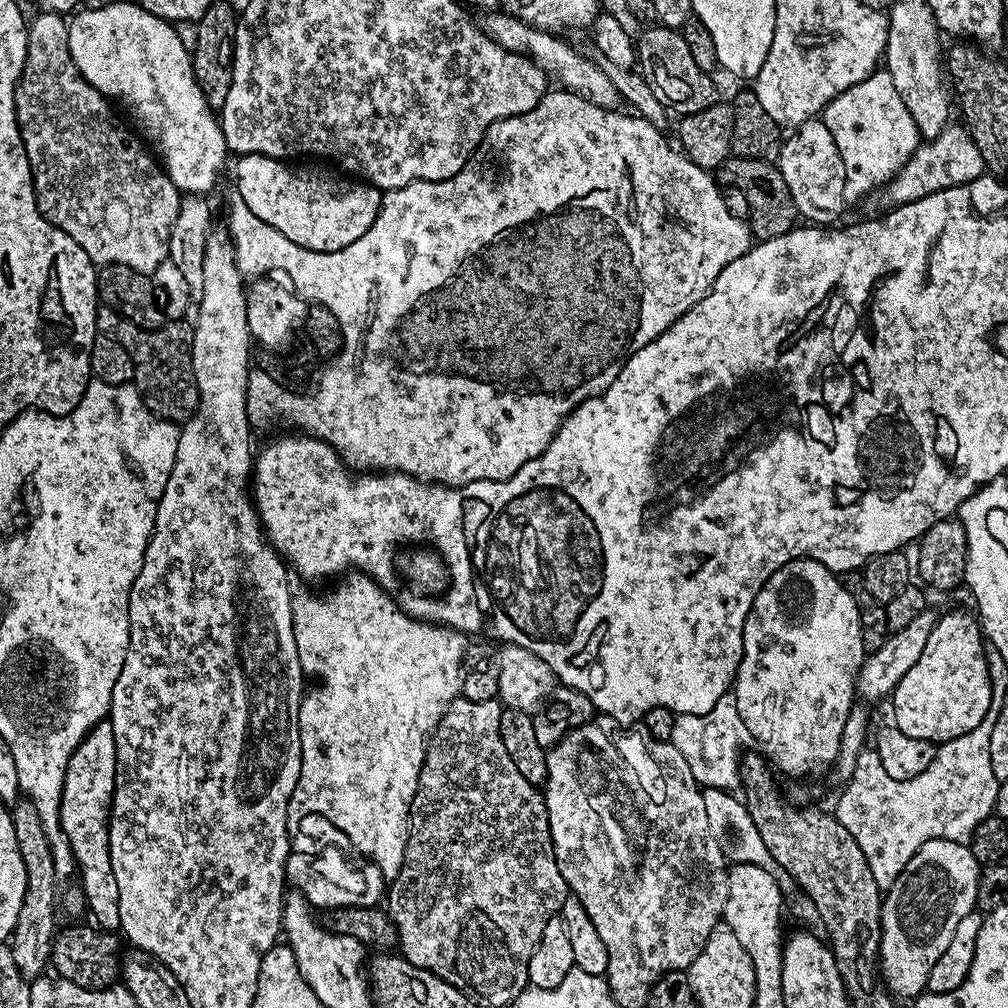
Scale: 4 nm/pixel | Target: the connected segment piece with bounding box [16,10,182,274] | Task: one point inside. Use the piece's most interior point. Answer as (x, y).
(93, 179)

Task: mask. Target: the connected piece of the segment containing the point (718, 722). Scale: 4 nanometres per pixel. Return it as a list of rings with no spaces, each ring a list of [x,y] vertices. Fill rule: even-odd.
[[[734,692],[723,695],[706,714],[679,713],[670,738],[676,752],[682,754],[686,766],[690,766],[690,774],[697,784],[704,788],[725,790],[735,789],[734,786],[740,784],[740,750],[748,745],[752,746],[753,742],[749,728],[738,714],[737,696]]]

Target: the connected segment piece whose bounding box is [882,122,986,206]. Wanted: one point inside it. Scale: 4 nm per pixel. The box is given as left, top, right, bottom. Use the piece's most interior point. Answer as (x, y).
(951, 159)

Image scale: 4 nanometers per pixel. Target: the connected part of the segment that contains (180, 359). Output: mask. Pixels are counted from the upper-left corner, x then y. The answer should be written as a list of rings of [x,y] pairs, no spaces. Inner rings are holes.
[[[100,306],[94,312],[94,328],[99,335],[114,338],[114,342],[122,342],[122,346],[126,346],[126,354],[130,354],[134,362],[135,387],[139,388],[149,401],[157,400],[162,407],[168,408],[162,412],[163,419],[183,422],[191,418],[200,401],[192,361],[194,334],[191,323],[168,320],[159,328],[145,330],[124,316],[119,316],[114,309]]]

